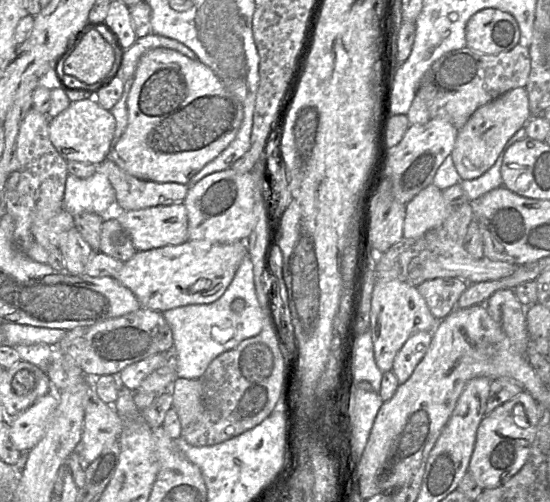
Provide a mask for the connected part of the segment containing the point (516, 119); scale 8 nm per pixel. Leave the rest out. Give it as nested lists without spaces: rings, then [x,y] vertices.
[[[525,87],[514,88],[479,107],[459,130],[451,152],[455,168],[462,180],[473,180],[488,171],[496,162],[507,141],[531,119]]]

